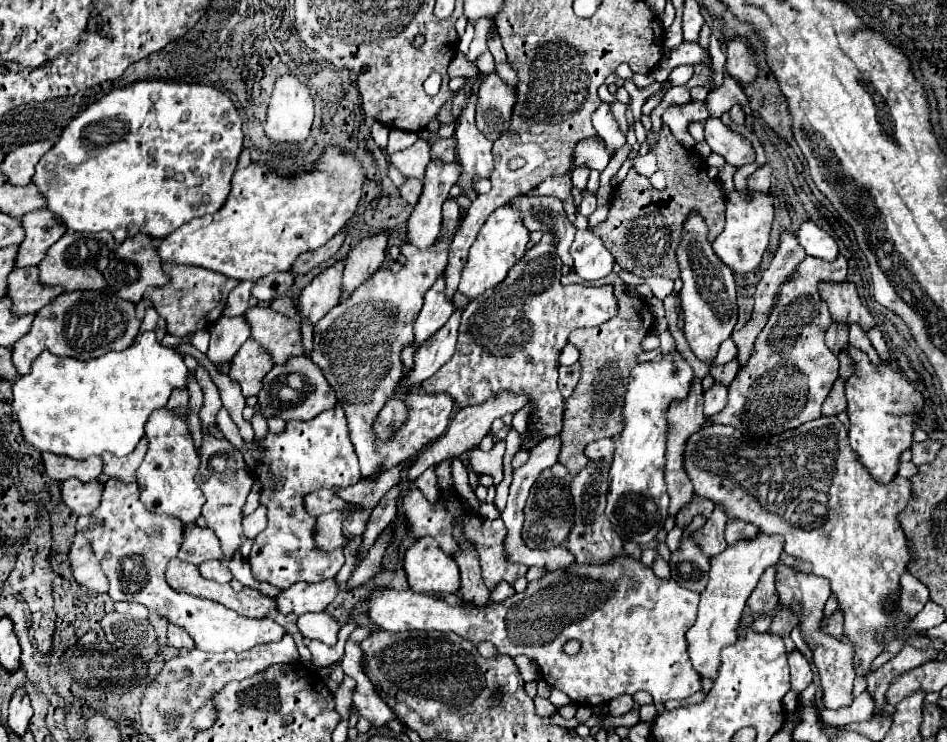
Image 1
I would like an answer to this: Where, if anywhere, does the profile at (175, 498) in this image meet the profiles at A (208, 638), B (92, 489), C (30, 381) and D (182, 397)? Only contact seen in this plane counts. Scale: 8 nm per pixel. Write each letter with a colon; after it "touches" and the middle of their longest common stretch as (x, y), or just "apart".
A: touches (152, 511)
B: apart
C: touches (148, 417)
D: touches (176, 407)

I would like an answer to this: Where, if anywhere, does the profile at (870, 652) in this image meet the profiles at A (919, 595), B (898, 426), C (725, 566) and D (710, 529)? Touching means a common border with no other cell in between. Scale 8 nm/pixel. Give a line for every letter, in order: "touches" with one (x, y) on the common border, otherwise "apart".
A: touches (899, 596)
B: touches (864, 465)
C: touches (775, 535)
D: touches (723, 509)

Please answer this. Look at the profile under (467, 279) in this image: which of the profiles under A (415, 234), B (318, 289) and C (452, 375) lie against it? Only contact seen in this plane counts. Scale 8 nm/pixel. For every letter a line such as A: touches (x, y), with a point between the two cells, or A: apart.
A: apart
B: apart
C: touches (501, 280)

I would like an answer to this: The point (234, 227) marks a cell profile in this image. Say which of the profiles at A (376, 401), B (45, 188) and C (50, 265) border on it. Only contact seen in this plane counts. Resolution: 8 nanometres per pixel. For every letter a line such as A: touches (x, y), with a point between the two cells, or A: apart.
A: apart
B: touches (205, 214)
C: touches (157, 253)

